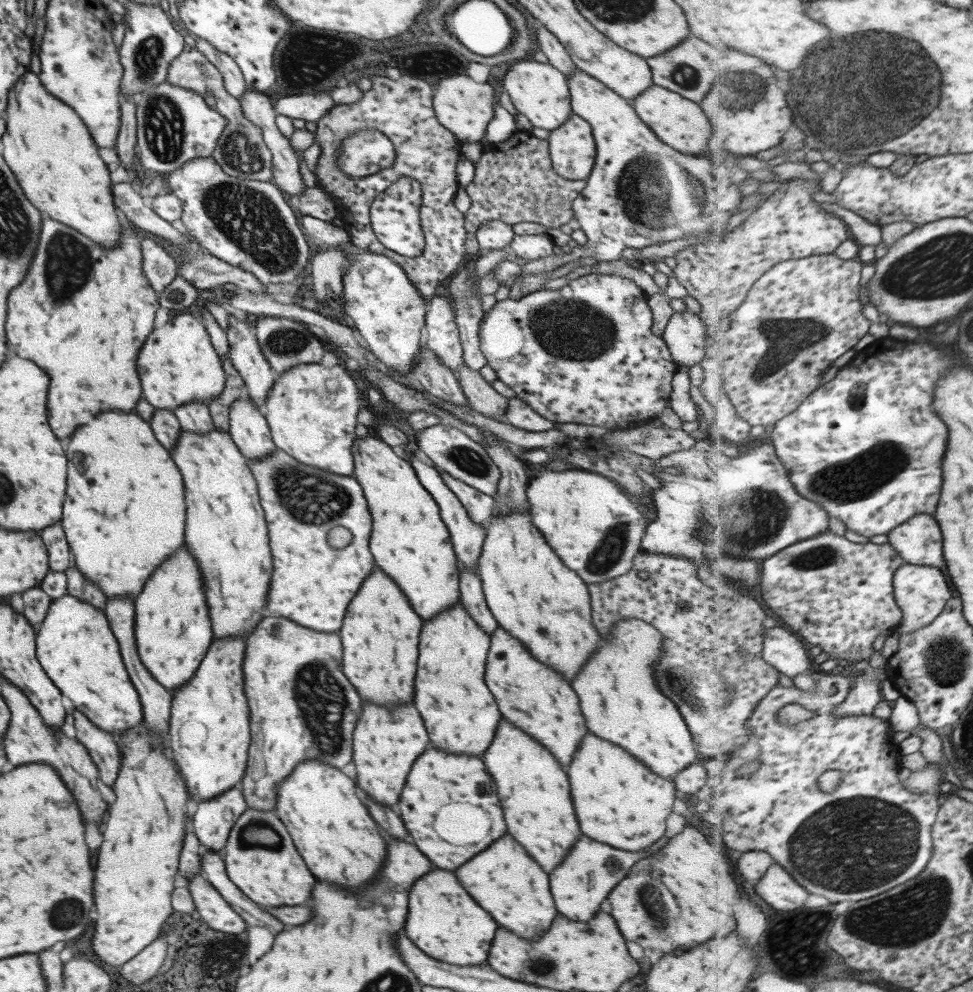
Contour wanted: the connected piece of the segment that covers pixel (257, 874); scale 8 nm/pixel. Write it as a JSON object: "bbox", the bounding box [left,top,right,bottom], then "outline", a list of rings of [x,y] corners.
{"bbox":[223,808,315,907],"outline":[[[246,808],[229,830],[223,850],[227,878],[260,907],[297,906],[309,900],[315,878],[305,868],[289,833],[273,811]]]}

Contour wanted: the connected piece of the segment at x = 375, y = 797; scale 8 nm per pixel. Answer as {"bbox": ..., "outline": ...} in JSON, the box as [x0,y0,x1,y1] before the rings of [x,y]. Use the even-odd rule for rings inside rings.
{"bbox":[352,702,427,806],"outline":[[[365,702],[353,730],[352,760],[357,790],[367,794],[379,806],[395,806],[413,760],[427,748],[427,744],[427,734],[413,706],[385,708]]]}

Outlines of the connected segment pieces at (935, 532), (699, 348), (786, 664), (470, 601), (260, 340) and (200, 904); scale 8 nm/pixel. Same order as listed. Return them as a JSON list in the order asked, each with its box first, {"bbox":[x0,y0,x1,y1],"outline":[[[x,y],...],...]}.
[{"bbox":[887,514,947,568],"outline":[[[917,514],[887,537],[888,542],[899,551],[905,562],[946,568],[947,561],[943,551],[944,535],[934,515]]]},{"bbox":[661,309,705,368],"outline":[[[696,309],[675,312],[667,321],[661,338],[674,363],[694,368],[704,357],[705,326]]]},{"bbox":[764,627,811,679],"outline":[[[767,627],[765,630],[764,657],[771,666],[794,679],[811,670],[811,657],[801,638],[781,627]]]},{"bbox":[458,565,498,636],"outline":[[[459,565],[458,577],[461,606],[465,612],[469,612],[469,618],[473,618],[485,630],[485,634],[490,636],[498,624],[487,608],[478,575]]]},{"bbox":[253,316,325,374],"outline":[[[259,316],[253,319],[253,328],[261,354],[277,374],[283,374],[297,364],[320,363],[325,356],[325,348],[320,339],[313,335],[304,323],[281,317]]]},{"bbox":[187,872,245,934],"outline":[[[197,872],[187,880],[187,889],[200,920],[211,930],[225,934],[241,934],[245,921],[221,898],[221,895]]]}]

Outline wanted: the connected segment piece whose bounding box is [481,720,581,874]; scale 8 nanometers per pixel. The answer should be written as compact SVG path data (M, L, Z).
M505 720L499 722L495 738L481 760L497 786L507 834L549 874L581 836L569 798L567 776L545 748L537 746L523 732L513 730Z

